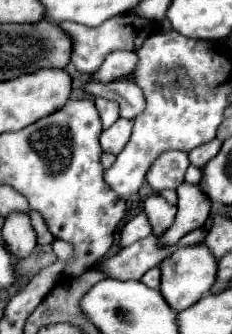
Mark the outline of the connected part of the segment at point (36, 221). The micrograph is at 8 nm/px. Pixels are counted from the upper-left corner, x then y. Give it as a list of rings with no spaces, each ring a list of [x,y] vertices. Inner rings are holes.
[[[32,210],[29,212],[29,216],[31,225],[36,233],[37,243],[40,245],[52,243],[54,241],[54,237],[49,232],[48,227],[40,213]]]

